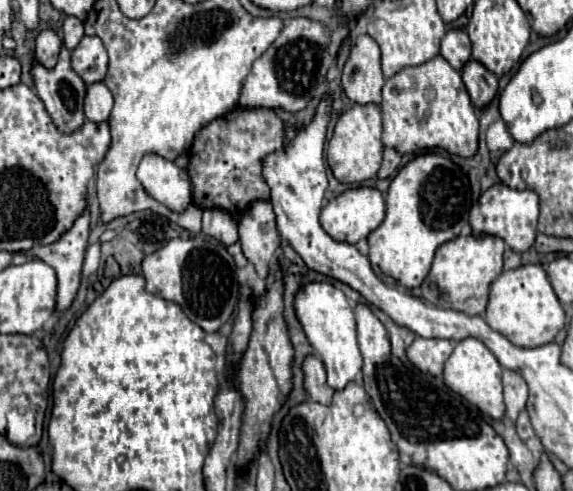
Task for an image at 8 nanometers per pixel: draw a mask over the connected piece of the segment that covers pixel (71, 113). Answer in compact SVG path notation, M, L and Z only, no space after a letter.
M62 47L60 51L60 57L58 57L58 63L48 69L44 67L42 63L38 63L34 59L32 67L30 67L30 75L34 79L34 85L36 85L36 93L38 97L44 101L48 113L52 115L56 127L64 133L72 133L76 131L80 125L84 125L84 95L86 95L86 83L80 79L80 75L72 69L70 65L70 51Z

